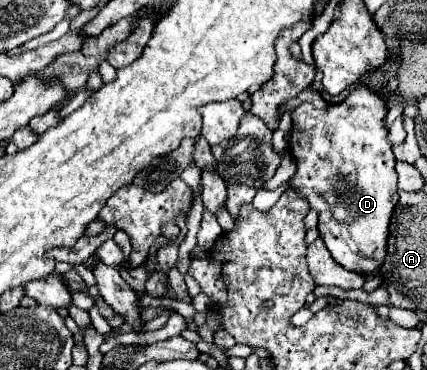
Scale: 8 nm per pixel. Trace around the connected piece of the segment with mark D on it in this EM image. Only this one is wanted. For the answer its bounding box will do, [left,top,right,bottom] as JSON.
[290,86,398,274]

